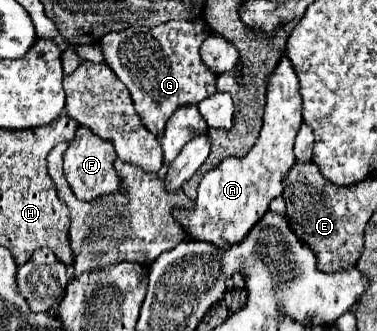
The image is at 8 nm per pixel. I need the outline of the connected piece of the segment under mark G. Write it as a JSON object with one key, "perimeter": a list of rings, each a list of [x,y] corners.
{"perimeter":[[[171,20],[155,28],[133,26],[121,32],[111,32],[101,40],[107,66],[129,88],[143,126],[157,138],[165,132],[165,124],[177,108],[197,104],[217,92],[217,74],[205,68],[199,56],[199,46],[207,36],[209,28],[203,24],[203,20]]]}

